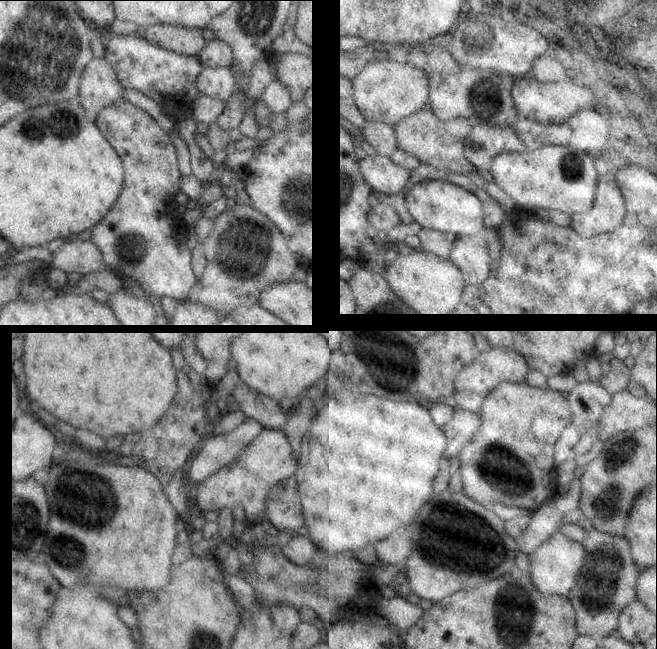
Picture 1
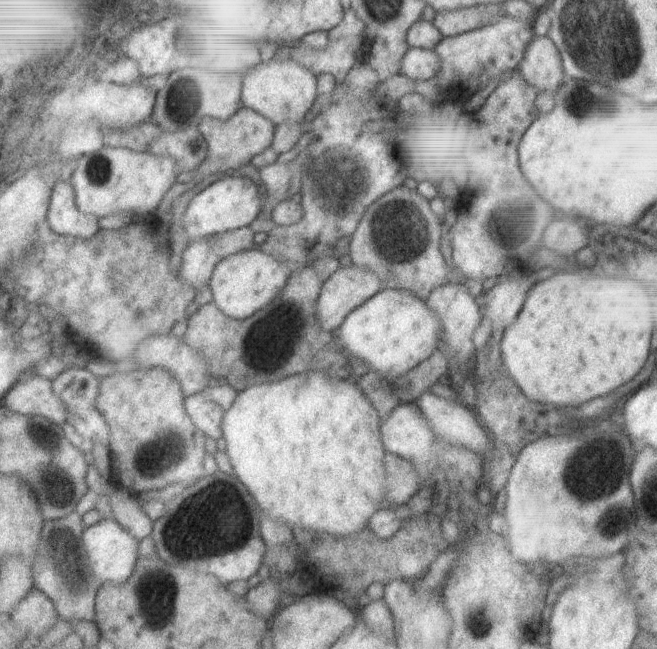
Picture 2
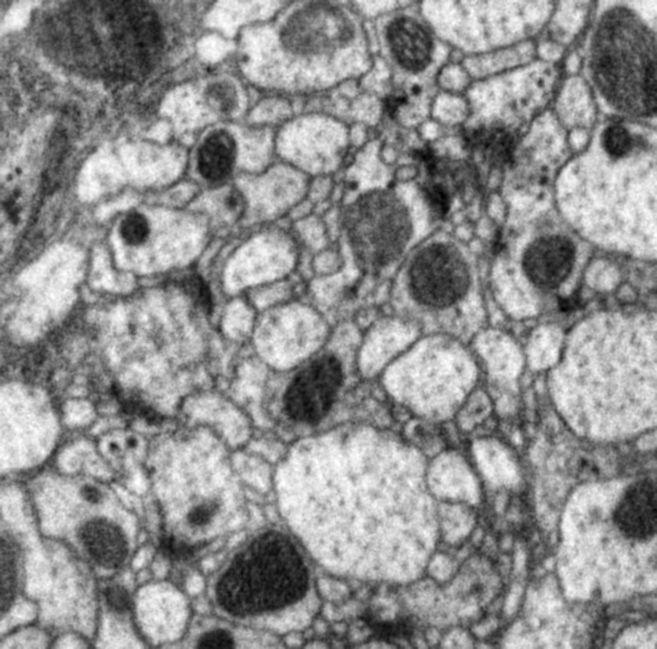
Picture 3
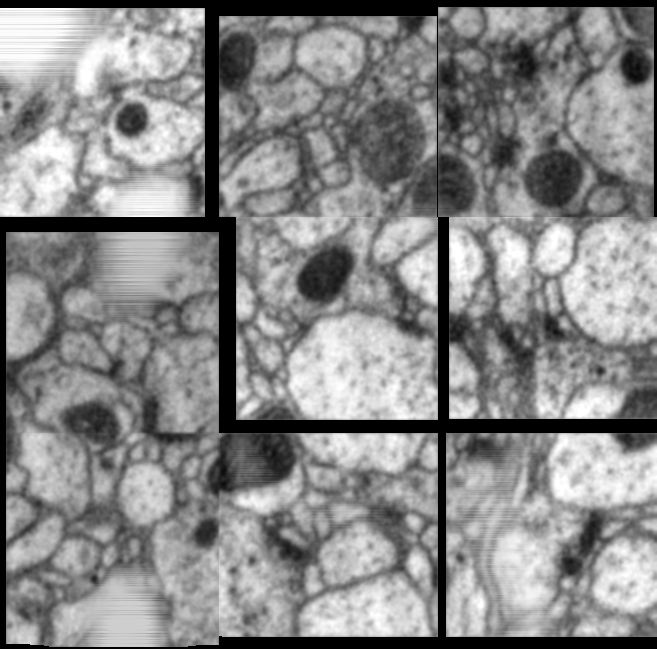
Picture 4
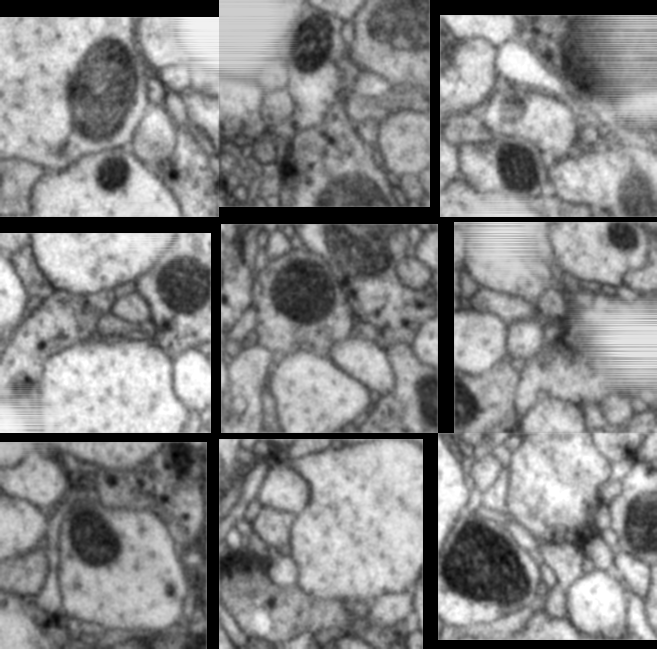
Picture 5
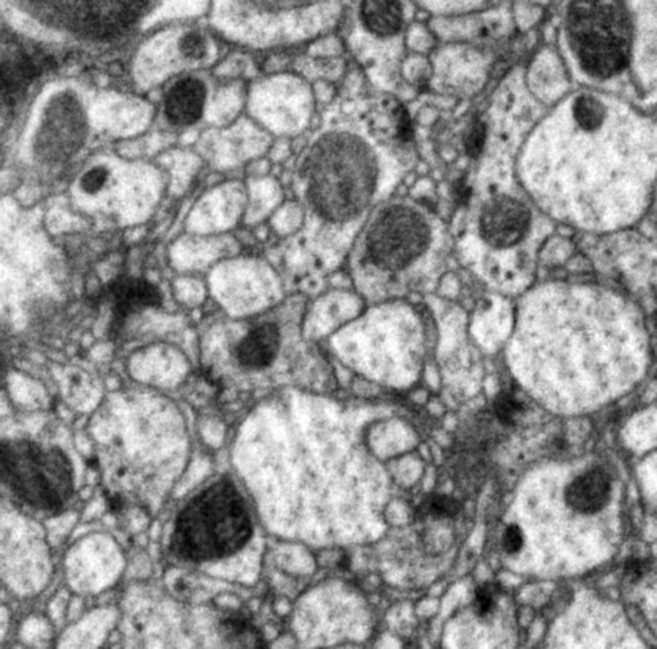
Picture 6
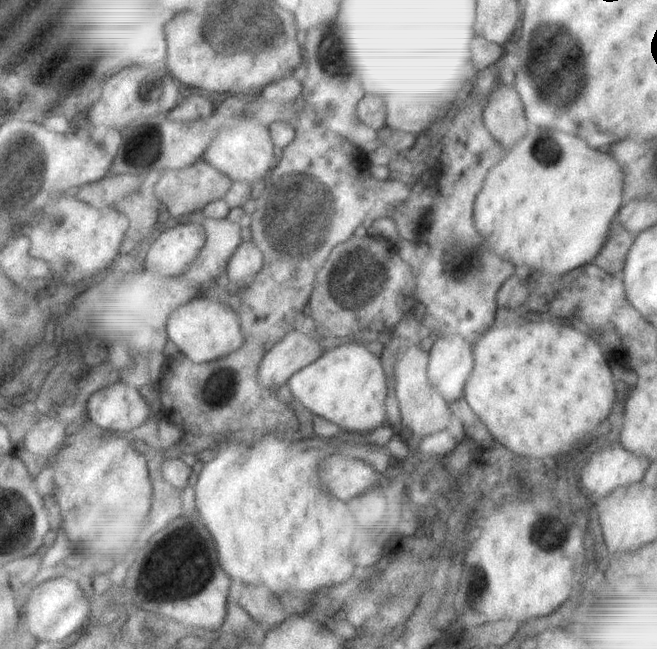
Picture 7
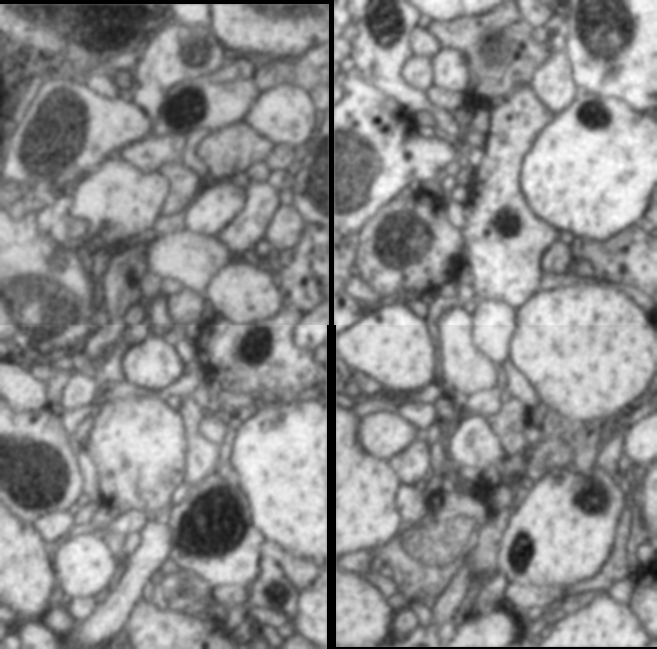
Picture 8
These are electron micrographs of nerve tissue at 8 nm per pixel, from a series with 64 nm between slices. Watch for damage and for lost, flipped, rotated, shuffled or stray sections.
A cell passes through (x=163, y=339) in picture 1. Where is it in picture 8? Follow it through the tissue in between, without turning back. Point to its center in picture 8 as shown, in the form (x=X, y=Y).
(x=493, y=323)

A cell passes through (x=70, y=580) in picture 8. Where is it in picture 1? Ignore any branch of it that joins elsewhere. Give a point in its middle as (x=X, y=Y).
(x=553, y=569)

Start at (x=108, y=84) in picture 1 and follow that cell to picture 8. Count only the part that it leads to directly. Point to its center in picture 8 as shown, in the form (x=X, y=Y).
(x=553, y=84)

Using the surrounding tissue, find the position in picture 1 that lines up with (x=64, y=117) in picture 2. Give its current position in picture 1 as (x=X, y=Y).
(x=605, y=115)

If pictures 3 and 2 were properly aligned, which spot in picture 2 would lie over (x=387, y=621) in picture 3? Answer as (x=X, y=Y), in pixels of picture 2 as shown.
(x=331, y=574)

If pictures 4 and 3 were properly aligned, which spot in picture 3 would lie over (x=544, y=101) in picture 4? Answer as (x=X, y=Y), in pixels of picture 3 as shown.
(x=531, y=184)

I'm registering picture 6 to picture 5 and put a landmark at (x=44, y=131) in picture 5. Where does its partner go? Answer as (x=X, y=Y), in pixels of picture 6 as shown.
(x=656, y=70)

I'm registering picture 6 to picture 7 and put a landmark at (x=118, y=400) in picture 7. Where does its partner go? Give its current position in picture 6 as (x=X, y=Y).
(x=157, y=357)

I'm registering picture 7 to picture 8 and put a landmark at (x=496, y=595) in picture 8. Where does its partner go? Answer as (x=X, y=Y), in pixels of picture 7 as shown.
(x=454, y=636)

